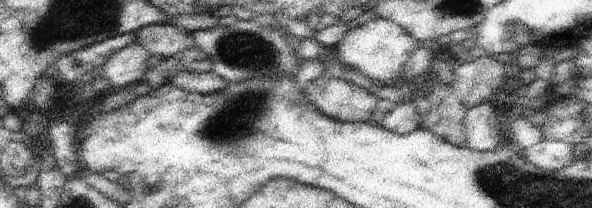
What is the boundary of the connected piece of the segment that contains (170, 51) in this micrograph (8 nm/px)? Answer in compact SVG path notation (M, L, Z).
M170 23L149 24L137 30L135 34L135 42L141 44L149 54L157 54L164 58L195 46L193 36L183 26Z

